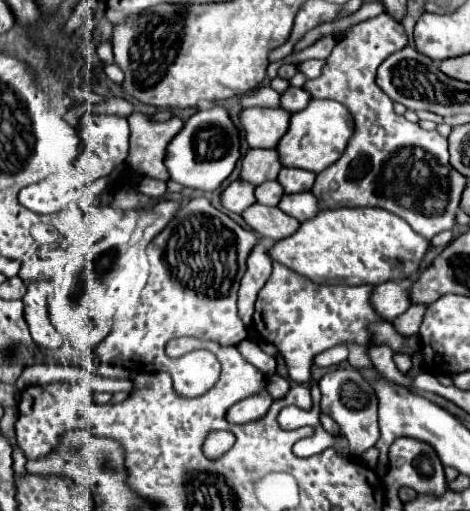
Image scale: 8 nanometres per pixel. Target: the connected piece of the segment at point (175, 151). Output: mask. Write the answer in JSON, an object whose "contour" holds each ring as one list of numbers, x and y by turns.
{"contour":[[211,106,205,110,197,110,191,118,187,118,181,132,167,146,165,166,171,174,171,180,187,188,213,192,233,172,237,160,241,158,239,148,239,130,231,120,229,110,223,106]]}

